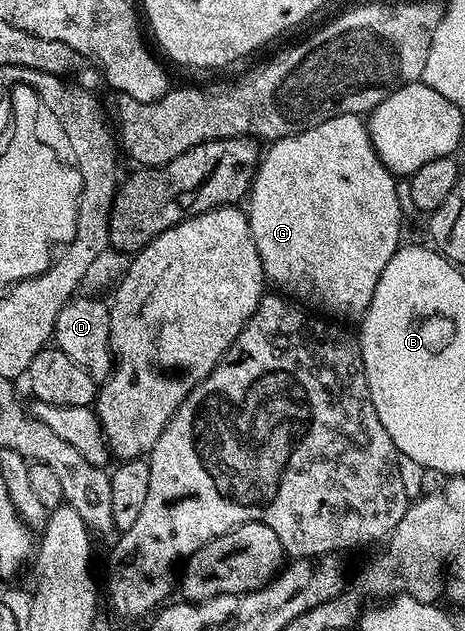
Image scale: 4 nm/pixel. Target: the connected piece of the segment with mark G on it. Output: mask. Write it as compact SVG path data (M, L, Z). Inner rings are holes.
M344 114L343 116L335 116L331 120L327 120L326 122L324 122L323 124L319 124L315 128L311 128L307 132L299 132L295 136L287 136L286 138L277 139L276 142L272 143L272 145L268 147L269 158L262 157L260 159L259 165L257 167L257 175L253 177L252 187L247 195L247 203L249 202L249 206L247 205L247 213L249 215L249 227L251 228L251 236L255 240L255 248L259 252L259 260L261 261L261 263L263 264L263 268L265 269L266 279L268 279L268 281L272 283L272 285L274 282L274 284L278 286L274 287L276 287L276 289L280 291L282 295L288 296L290 299L292 299L294 303L300 304L302 307L308 308L310 311L316 312L318 315L328 316L333 320L341 320L337 318L354 318L354 320L360 320L364 318L365 313L367 312L367 308L371 304L371 296L375 296L375 284L379 284L379 276L383 272L383 268L387 268L387 260L391 260L391 256L399 249L403 242L403 239L401 239L401 222L403 222L403 215L400 210L398 193L396 191L398 179L379 160L379 156L377 155L377 153L375 152L375 148L373 147L371 136L369 135L368 125L361 124L361 126L357 126L357 122L359 122L358 115Z

